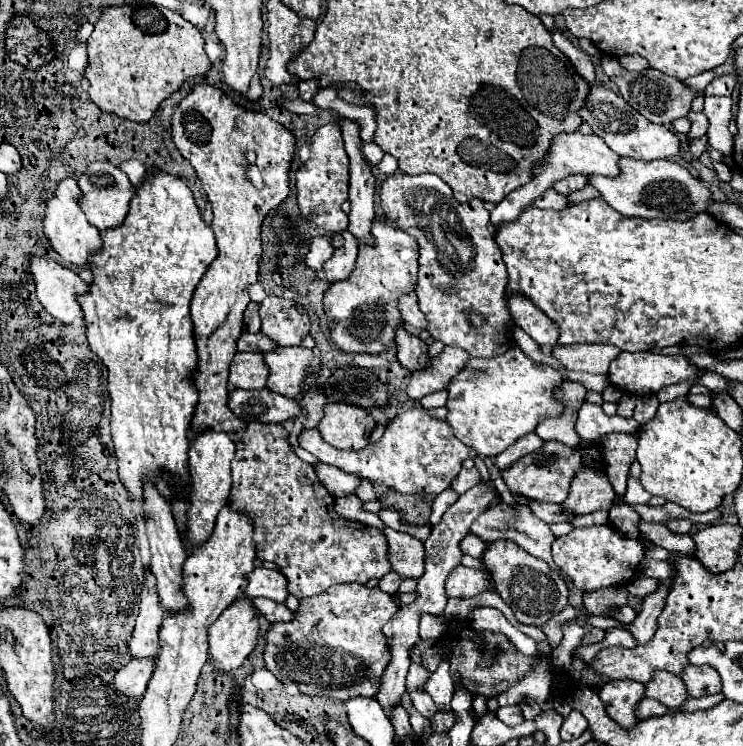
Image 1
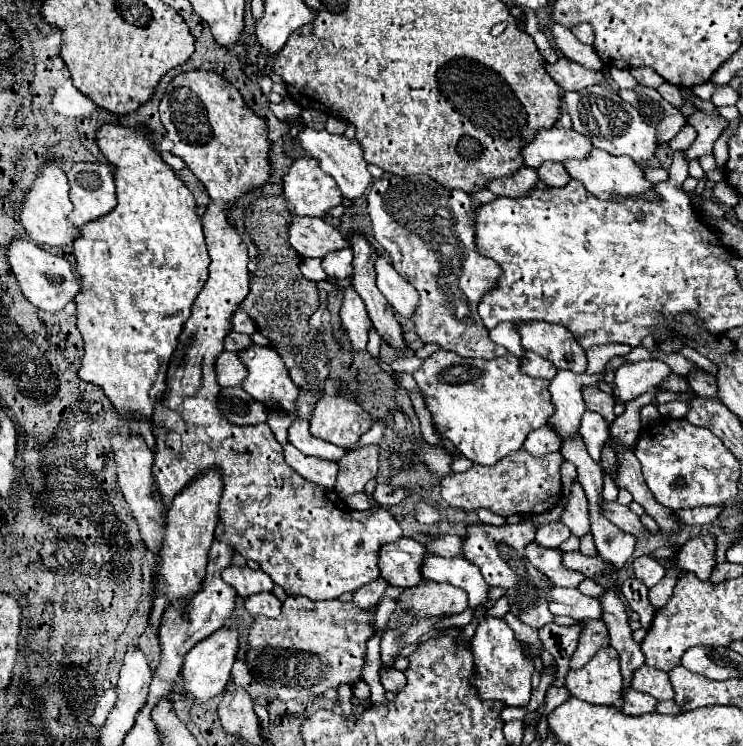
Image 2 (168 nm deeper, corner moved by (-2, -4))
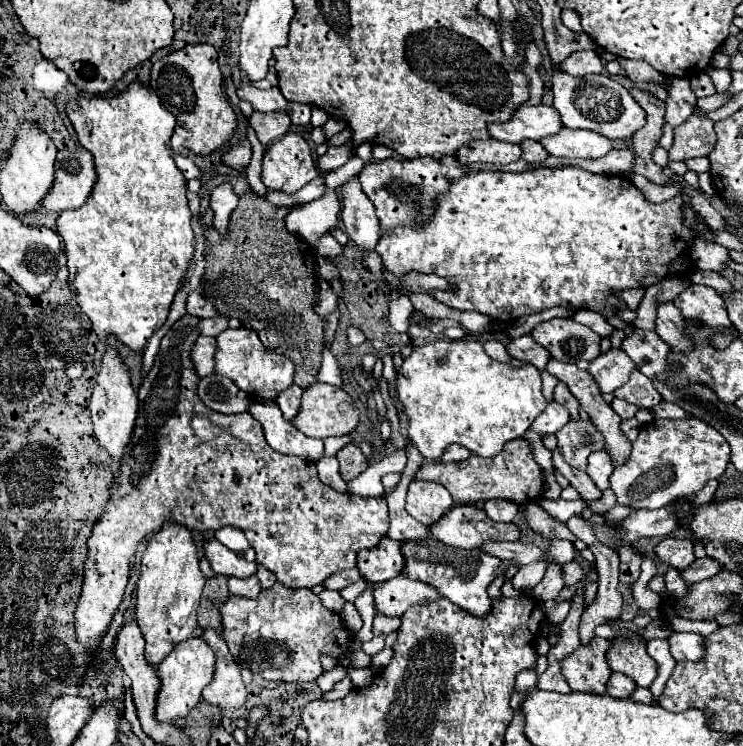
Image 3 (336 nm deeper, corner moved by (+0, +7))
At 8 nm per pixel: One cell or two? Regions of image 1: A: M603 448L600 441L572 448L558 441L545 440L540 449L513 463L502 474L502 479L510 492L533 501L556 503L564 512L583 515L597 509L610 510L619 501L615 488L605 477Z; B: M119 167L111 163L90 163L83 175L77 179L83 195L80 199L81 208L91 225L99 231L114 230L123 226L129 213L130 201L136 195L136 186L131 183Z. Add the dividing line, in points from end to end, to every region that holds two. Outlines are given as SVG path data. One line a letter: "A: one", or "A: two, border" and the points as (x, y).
A: two, border (604, 474), (597, 473), (591, 469), (583, 469), (570, 483), (569, 493), (561, 505)
B: one

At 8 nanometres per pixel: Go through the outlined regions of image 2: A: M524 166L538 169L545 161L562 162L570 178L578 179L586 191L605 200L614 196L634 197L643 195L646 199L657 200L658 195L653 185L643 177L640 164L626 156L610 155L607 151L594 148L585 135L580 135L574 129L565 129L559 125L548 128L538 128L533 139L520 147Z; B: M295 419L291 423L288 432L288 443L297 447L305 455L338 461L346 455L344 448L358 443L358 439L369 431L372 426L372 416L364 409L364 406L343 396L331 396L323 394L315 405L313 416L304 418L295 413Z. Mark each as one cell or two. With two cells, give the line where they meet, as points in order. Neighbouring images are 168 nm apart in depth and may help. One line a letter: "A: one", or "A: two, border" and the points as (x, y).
A: two, border (593, 147), (583, 158), (567, 158), (561, 161)
B: two, border (309, 419), (309, 432), (313, 436), (343, 448)

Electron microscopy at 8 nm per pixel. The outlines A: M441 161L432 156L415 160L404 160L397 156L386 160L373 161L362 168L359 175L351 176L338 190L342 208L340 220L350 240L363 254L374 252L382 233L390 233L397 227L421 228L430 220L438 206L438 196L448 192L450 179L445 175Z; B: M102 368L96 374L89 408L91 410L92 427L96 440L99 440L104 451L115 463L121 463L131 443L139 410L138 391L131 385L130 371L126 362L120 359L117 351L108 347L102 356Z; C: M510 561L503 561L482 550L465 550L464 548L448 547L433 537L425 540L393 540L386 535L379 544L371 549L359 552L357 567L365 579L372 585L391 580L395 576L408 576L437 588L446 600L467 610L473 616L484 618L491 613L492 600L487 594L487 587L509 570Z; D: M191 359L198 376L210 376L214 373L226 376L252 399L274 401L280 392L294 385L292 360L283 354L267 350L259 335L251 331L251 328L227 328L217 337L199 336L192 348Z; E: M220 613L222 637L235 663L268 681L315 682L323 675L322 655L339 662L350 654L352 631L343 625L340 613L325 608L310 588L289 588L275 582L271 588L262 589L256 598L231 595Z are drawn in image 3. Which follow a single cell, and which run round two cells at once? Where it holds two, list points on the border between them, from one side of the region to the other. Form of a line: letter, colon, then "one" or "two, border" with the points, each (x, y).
A: two, border (358, 175), (360, 187), (375, 210), (382, 232)
B: one
C: two, border (404, 541), (401, 546), (403, 556), (402, 573)
D: two, border (216, 337), (214, 354), (216, 372)
E: one

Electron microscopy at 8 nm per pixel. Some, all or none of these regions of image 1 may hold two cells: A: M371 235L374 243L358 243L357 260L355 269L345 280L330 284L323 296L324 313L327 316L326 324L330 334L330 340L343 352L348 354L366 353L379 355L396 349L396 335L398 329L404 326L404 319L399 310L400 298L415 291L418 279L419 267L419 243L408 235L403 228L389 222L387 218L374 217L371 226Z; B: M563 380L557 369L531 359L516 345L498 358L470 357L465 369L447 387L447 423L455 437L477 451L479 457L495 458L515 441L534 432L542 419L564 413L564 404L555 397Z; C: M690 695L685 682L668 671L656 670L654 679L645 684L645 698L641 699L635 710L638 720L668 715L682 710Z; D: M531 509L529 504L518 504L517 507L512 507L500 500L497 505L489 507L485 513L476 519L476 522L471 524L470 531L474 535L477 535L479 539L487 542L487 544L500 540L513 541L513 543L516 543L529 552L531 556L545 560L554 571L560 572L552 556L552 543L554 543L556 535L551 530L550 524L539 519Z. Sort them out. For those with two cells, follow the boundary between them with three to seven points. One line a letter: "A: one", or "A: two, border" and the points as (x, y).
A: one
B: one
C: two, border (645, 696), (658, 700), (670, 711)
D: one

